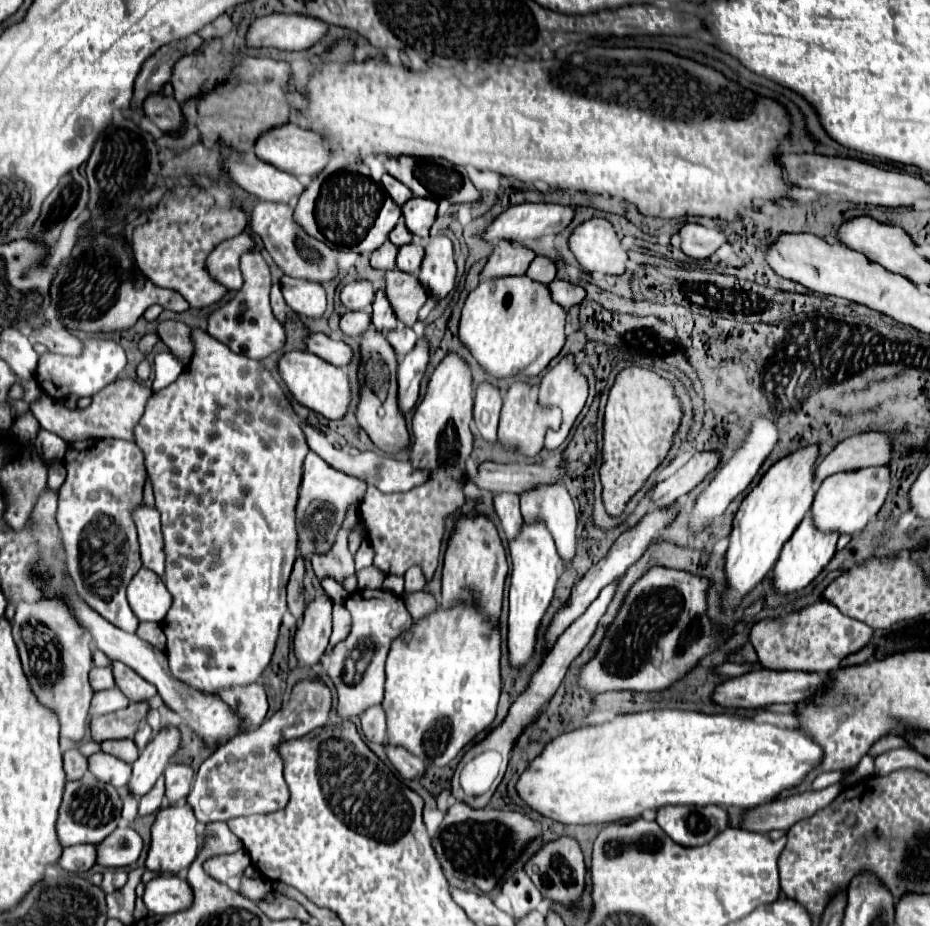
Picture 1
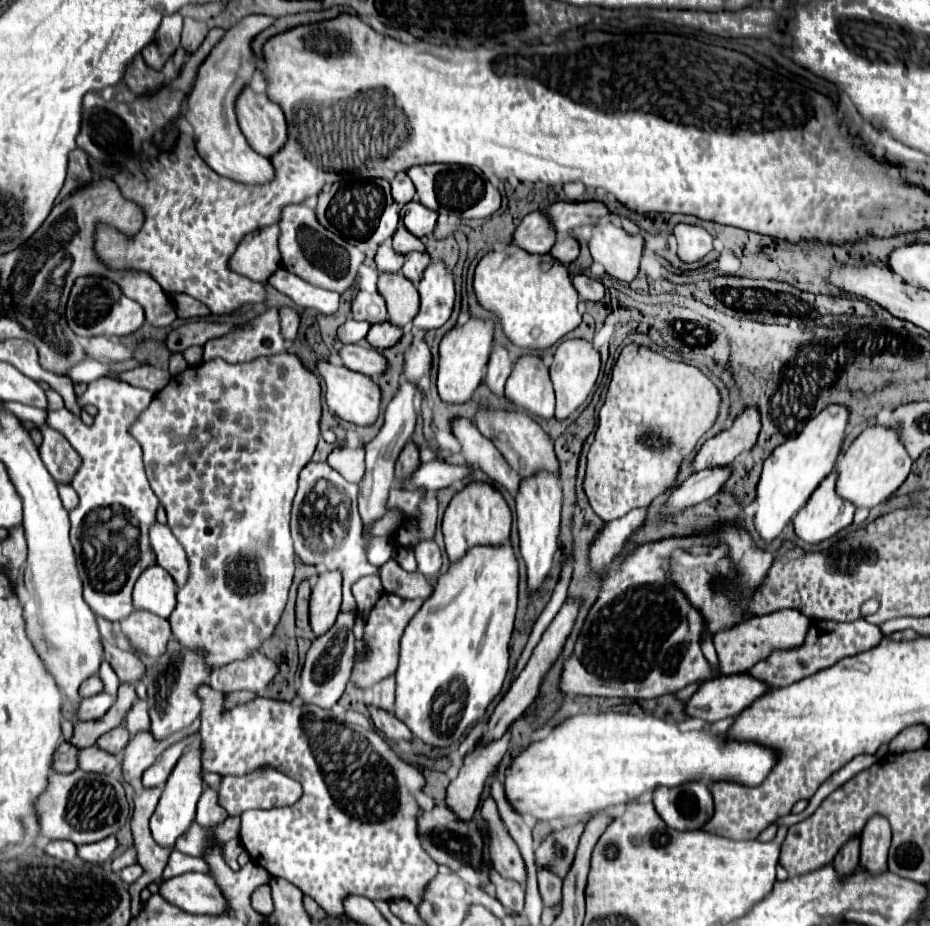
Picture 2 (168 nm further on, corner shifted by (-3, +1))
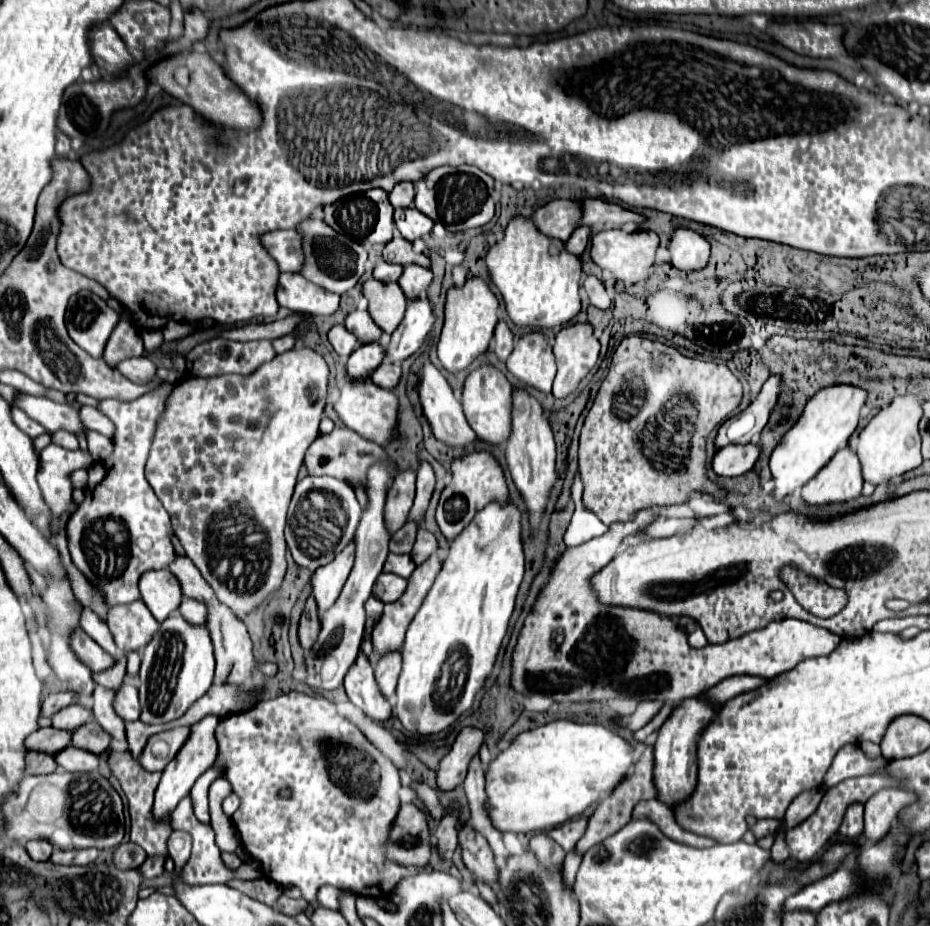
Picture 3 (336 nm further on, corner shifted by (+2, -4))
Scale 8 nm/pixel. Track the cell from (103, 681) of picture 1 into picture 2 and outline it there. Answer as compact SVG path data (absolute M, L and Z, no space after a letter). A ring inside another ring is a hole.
M98 675L86 679L82 685L80 685L80 697L92 697L92 695L98 695L102 691L102 681Z

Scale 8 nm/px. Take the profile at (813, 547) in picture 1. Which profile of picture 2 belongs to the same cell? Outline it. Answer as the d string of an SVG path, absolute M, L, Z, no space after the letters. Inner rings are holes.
M832 471L794 517L796 535L810 543L820 543L850 525L854 511L856 505L836 493L836 471Z

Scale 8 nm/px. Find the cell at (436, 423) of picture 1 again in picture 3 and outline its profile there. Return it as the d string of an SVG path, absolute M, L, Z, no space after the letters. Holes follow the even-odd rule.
M481 278L465 280L463 288L451 288L445 304L445 324L437 344L437 356L447 372L461 372L471 366L487 348L497 326L499 302Z

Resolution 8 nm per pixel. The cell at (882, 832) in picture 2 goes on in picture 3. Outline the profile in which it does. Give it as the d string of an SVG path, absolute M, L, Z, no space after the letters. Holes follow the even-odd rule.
M881 790L865 802L865 844L881 842L893 826L897 812L913 802L913 796L903 790Z

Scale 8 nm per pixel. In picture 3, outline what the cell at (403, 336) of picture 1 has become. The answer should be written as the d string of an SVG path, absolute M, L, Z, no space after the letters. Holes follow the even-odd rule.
M423 364L423 368L417 372L419 376L419 384L417 384L417 394L419 394L419 400L421 400L421 406L423 406L423 414L425 418L429 420L429 426L435 434L435 438L439 442L443 442L445 446L449 448L469 448L471 444L479 442L479 438L475 436L475 432L471 430L465 414L463 414L463 408L461 408L461 402L455 400L453 396L453 390L451 386L447 384L447 380L443 378L443 374L431 364Z

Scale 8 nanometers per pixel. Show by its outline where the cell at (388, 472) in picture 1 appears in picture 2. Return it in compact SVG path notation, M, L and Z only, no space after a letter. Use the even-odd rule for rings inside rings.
M432 459L418 467L418 471L410 477L408 487L438 491L452 485L452 481L462 481L464 477L468 477L466 465L450 465L440 459Z

